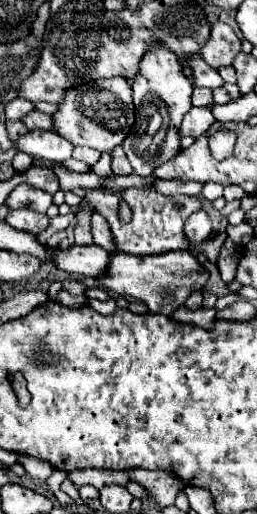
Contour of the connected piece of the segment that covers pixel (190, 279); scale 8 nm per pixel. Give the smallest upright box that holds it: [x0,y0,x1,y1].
[99,250,209,316]

